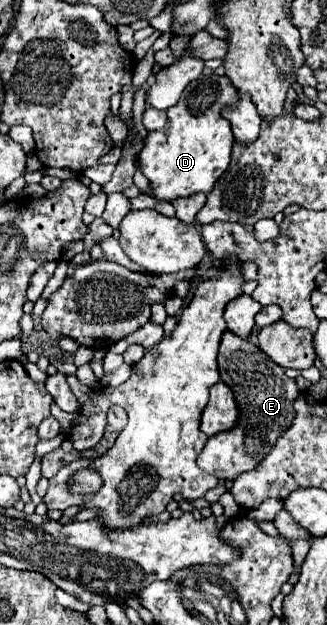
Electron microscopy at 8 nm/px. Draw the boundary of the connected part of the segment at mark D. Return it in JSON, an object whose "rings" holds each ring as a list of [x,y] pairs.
{"rings":[[[201,75],[199,79],[191,81],[185,87],[179,103],[175,107],[167,109],[167,125],[159,131],[147,133],[147,137],[143,141],[143,149],[139,153],[139,167],[141,167],[141,173],[149,179],[151,187],[153,187],[149,191],[151,197],[155,197],[159,201],[175,201],[179,197],[189,197],[195,193],[209,193],[213,189],[215,181],[229,167],[231,145],[235,141],[229,121],[221,117],[221,109],[225,105],[237,105],[237,89],[231,87],[231,81],[227,77]]]}

